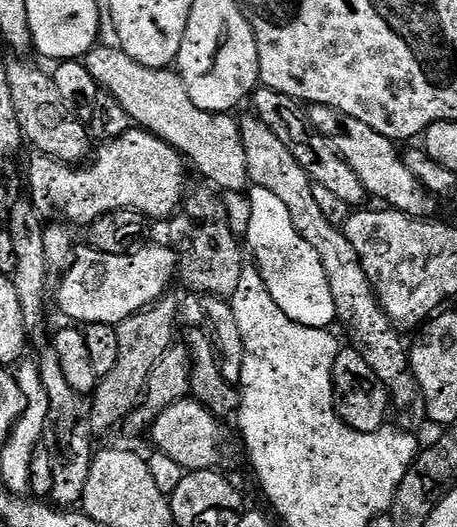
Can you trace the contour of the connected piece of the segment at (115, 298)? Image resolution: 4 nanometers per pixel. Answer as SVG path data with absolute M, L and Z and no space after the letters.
M143 244L128 254L105 254L99 250L89 248L79 249L74 256L74 263L61 275L58 286L58 306L62 314L74 324L108 324L117 326L119 322L128 320L128 316L147 310L149 306L167 297L169 288L176 282L178 272L178 258L169 245L149 246Z

